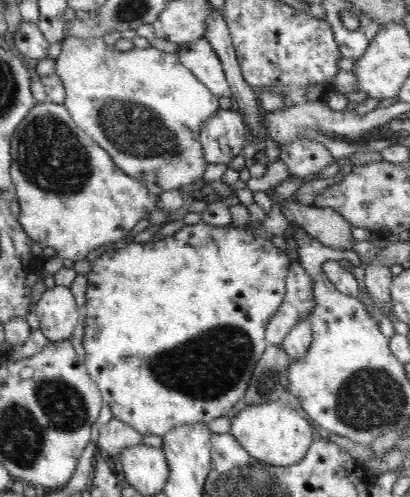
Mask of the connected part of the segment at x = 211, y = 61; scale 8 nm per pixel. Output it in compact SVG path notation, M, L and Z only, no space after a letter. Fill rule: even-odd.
M206 37L197 42L185 43L178 47L180 61L216 97L231 97L232 89L228 84L224 66Z

